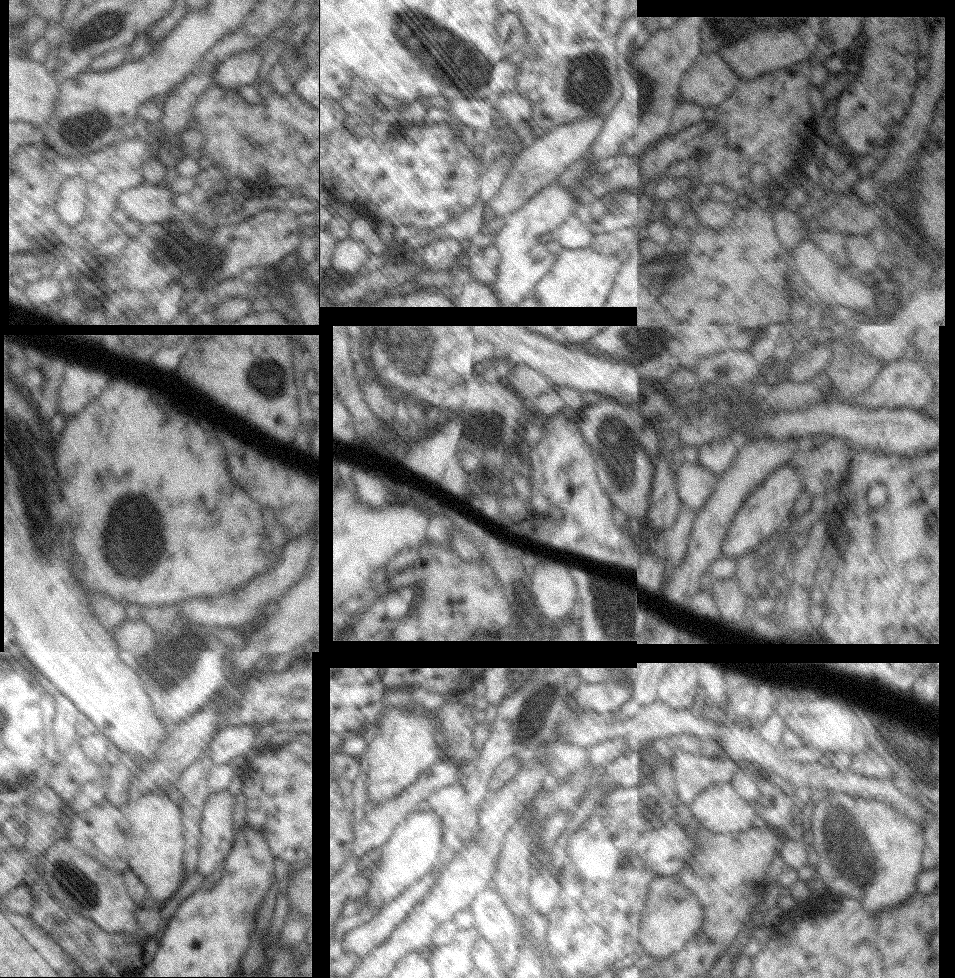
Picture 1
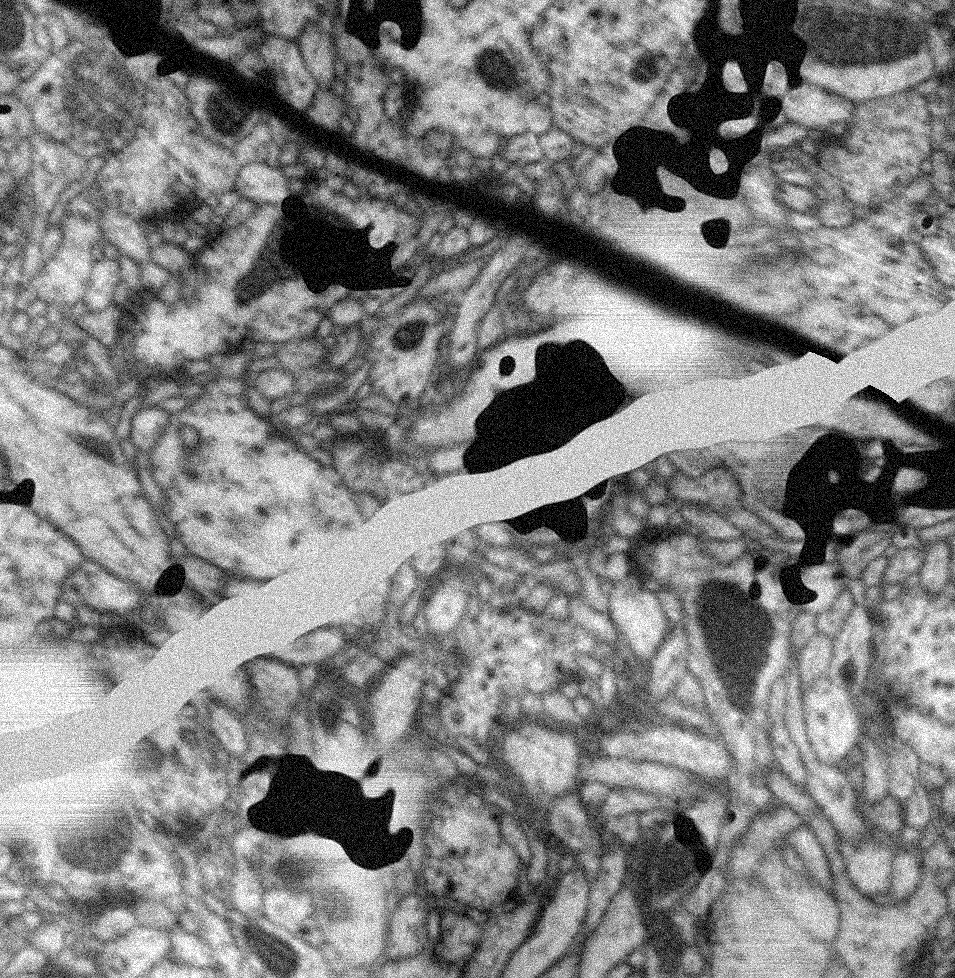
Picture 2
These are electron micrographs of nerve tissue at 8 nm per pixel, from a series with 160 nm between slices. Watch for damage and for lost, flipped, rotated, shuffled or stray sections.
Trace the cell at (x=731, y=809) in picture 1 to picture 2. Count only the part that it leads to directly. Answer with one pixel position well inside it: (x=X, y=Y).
(x=871, y=867)

